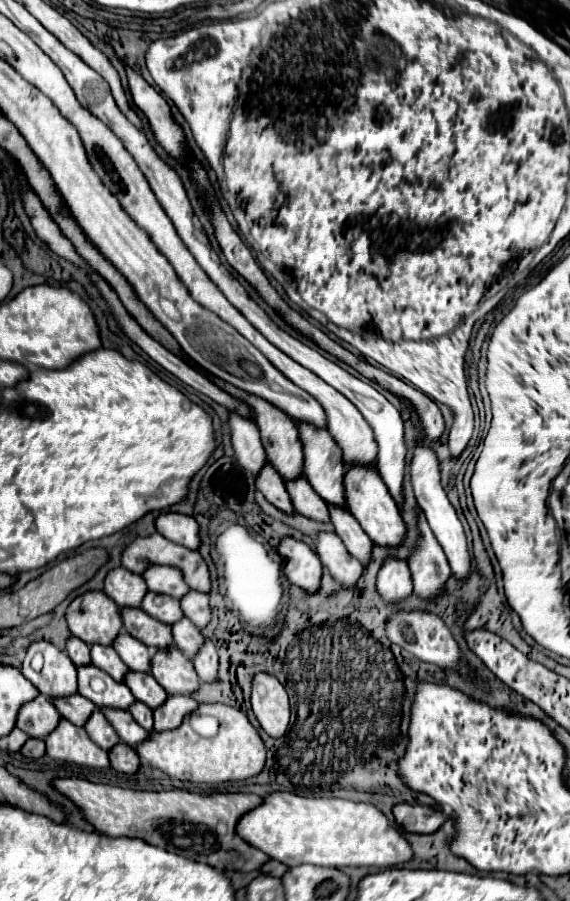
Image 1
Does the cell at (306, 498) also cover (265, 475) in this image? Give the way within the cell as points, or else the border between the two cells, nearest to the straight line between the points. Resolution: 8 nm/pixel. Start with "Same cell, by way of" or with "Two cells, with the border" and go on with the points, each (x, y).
Two cells, with the border (283, 480), (283, 484), (285, 485), (286, 491), (289, 493), (295, 512)

